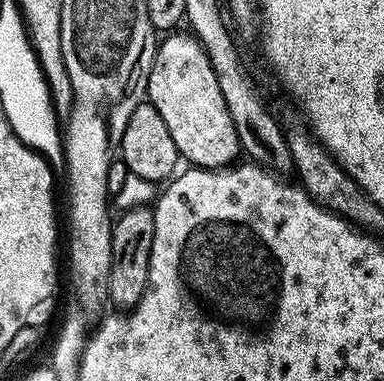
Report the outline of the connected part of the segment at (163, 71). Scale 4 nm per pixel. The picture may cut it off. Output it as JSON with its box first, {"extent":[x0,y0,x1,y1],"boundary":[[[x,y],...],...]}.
{"extent":[146,32,240,169],"boundary":[[[171,32],[159,40],[146,84],[148,104],[160,111],[183,162],[200,169],[225,169],[240,157],[236,127],[204,47],[197,37],[182,32]]]}

